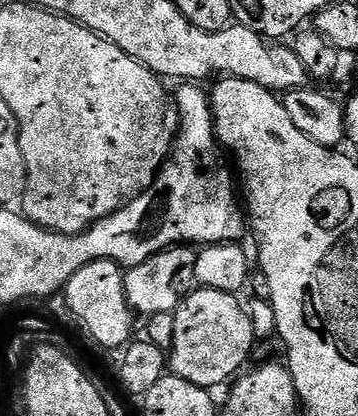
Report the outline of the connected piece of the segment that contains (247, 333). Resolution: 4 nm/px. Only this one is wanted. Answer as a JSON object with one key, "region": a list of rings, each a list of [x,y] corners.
{"region":[[[197,288],[181,302],[173,314],[175,340],[171,351],[171,370],[176,377],[196,386],[214,388],[213,386],[223,385],[225,381],[228,383],[242,369],[240,366],[248,360],[249,353],[253,350],[253,322],[249,319],[248,312],[241,307],[241,300],[235,294]]]}

